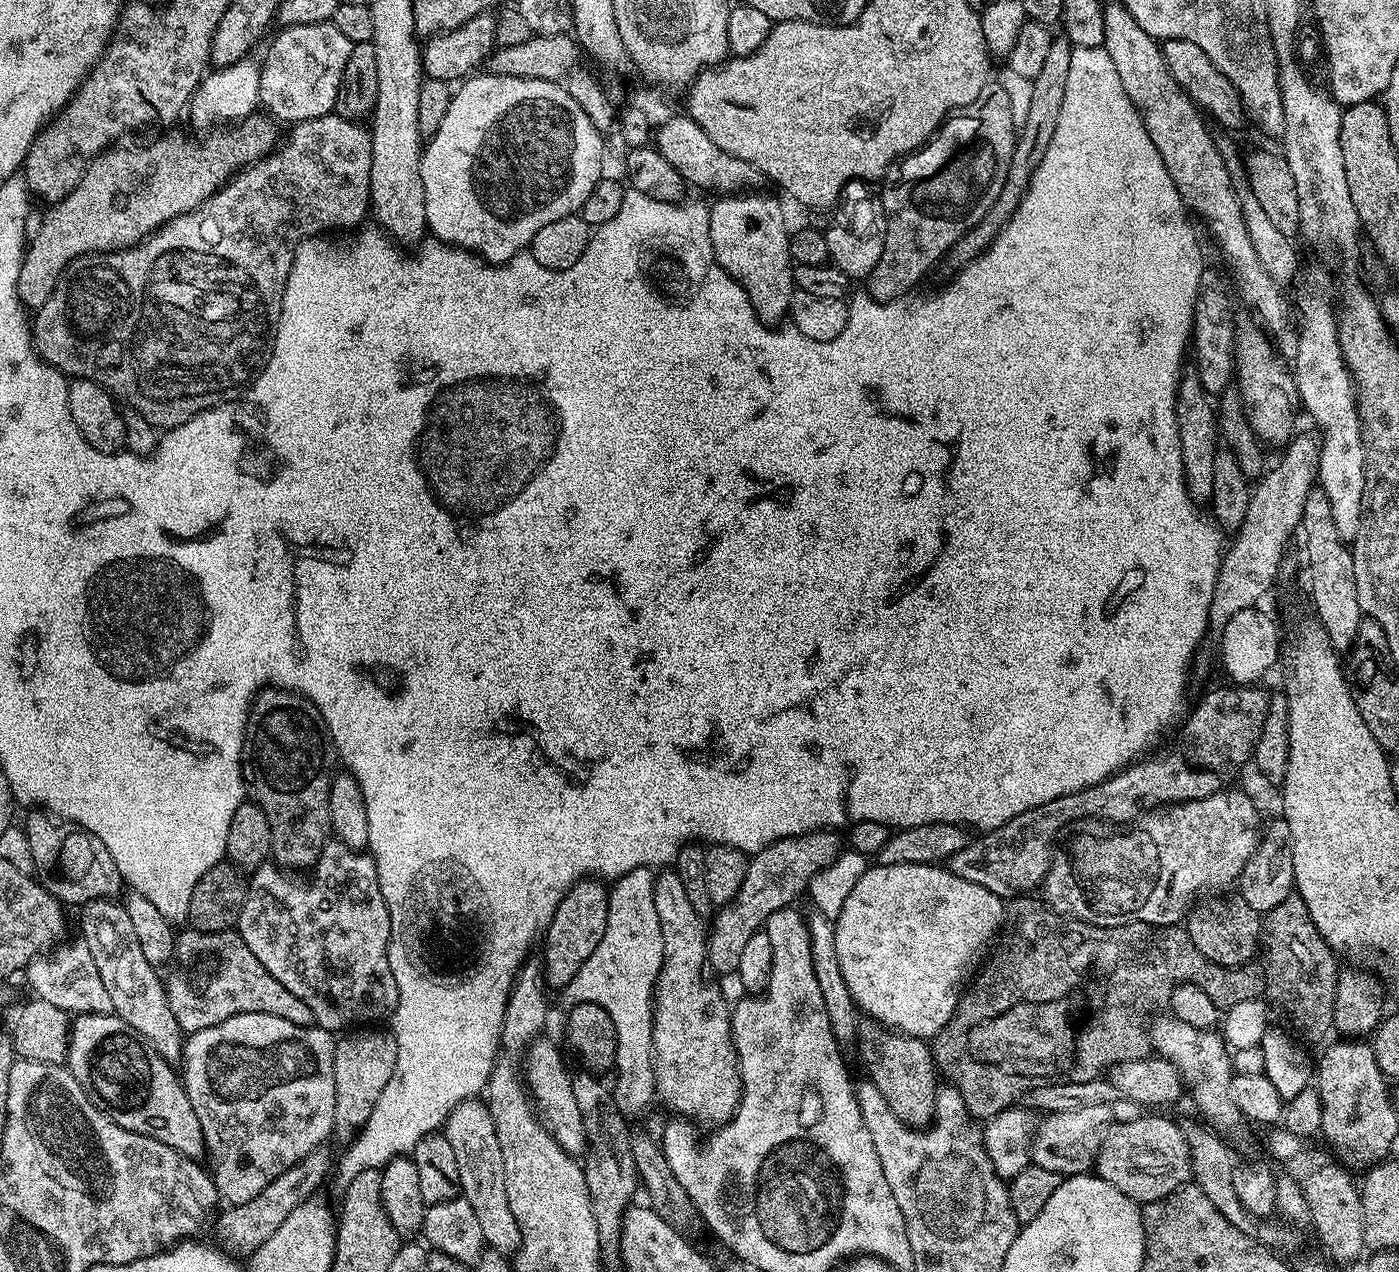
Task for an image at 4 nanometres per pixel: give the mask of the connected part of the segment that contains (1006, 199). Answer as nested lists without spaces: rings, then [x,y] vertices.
[[[1067,38],[1053,39],[1045,65],[1042,66],[1038,78],[1032,80],[1030,90],[1030,106],[1026,110],[1026,118],[1018,128],[1014,154],[1010,158],[1008,177],[1004,180],[1002,190],[995,197],[992,209],[985,211],[976,227],[971,228],[960,238],[954,249],[954,256],[960,262],[967,262],[976,259],[981,252],[988,251],[992,241],[997,234],[1004,229],[1004,223],[1016,212],[1016,208],[1022,202],[1025,192],[1036,168],[1042,162],[1046,150],[1050,146],[1050,138],[1054,138],[1054,130],[1058,130],[1058,118],[1062,115],[1062,98],[1066,98],[1066,78],[1070,78],[1070,54],[1073,46]]]

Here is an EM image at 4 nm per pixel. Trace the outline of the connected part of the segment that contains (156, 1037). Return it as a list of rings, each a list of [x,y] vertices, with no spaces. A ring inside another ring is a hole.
[[[90,900],[81,907],[80,932],[82,939],[88,946],[94,963],[98,967],[100,978],[107,989],[112,1001],[113,1015],[122,1018],[128,1026],[138,1030],[141,1036],[151,1045],[165,1061],[171,1064],[179,1063],[183,1059],[184,1034],[177,1024],[177,1019],[170,1011],[168,995],[163,979],[159,978],[157,967],[148,962],[143,956],[142,946],[134,933],[134,924],[130,921],[129,912],[116,900]]]

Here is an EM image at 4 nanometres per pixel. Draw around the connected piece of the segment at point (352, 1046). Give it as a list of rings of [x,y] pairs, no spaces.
[[[360,1028],[341,1037],[333,1047],[332,1077],[335,1088],[335,1126],[333,1135],[342,1144],[351,1143],[356,1133],[363,1128],[374,1103],[386,1088],[386,1082],[394,1072],[397,1062],[397,1040],[390,1030]]]

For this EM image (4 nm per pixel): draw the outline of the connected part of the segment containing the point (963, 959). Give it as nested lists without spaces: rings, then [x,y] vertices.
[[[868,866],[834,919],[834,946],[838,950],[838,966],[842,966],[842,978],[857,1009],[865,1017],[906,1036],[931,1038],[939,1034],[946,1022],[950,1022],[958,1006],[970,980],[968,975],[973,971],[972,976],[981,967],[990,945],[997,939],[1005,922],[1005,909],[1005,901],[990,894],[986,886],[966,882],[966,878],[955,876],[944,866]]]

